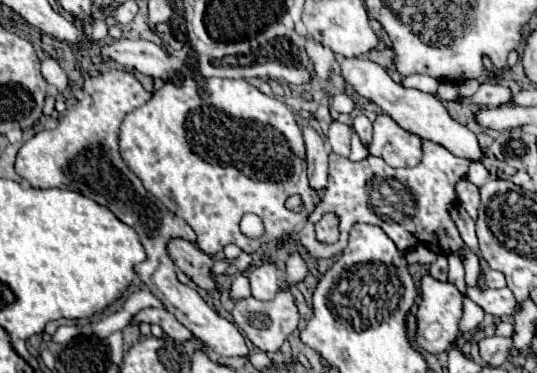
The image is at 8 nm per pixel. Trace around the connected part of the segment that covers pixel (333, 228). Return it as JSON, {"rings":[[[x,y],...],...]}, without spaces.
{"rings":[[[325,213],[321,217],[321,221],[315,225],[315,237],[321,243],[335,243],[339,237],[339,229],[337,229],[339,221],[335,213]]]}

